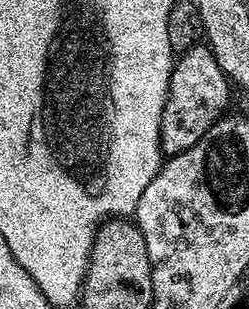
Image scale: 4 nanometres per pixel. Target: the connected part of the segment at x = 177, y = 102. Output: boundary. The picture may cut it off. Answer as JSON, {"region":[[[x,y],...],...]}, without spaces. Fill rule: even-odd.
{"region":[[[206,44],[194,46],[191,50],[178,55],[175,67],[171,70],[169,92],[165,100],[165,108],[161,112],[161,144],[164,155],[180,154],[201,136],[220,116],[228,113],[227,105],[231,102],[233,87],[221,72],[217,60],[211,55],[211,48]]]}

